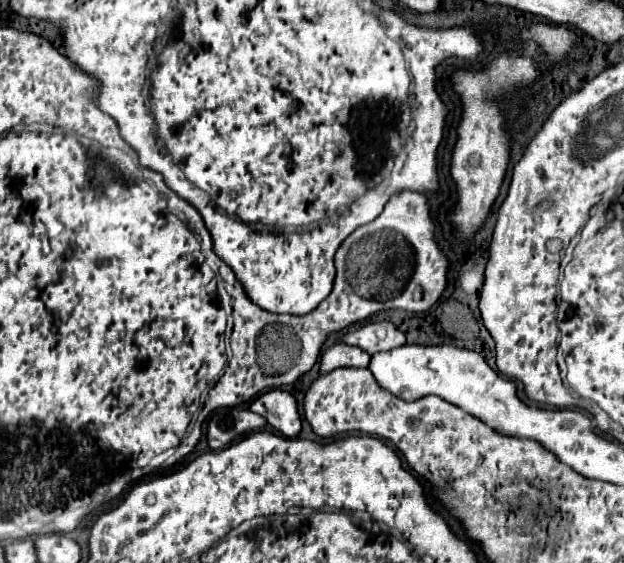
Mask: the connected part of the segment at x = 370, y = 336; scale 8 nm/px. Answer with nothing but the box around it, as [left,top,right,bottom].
[342,321,406,355]

